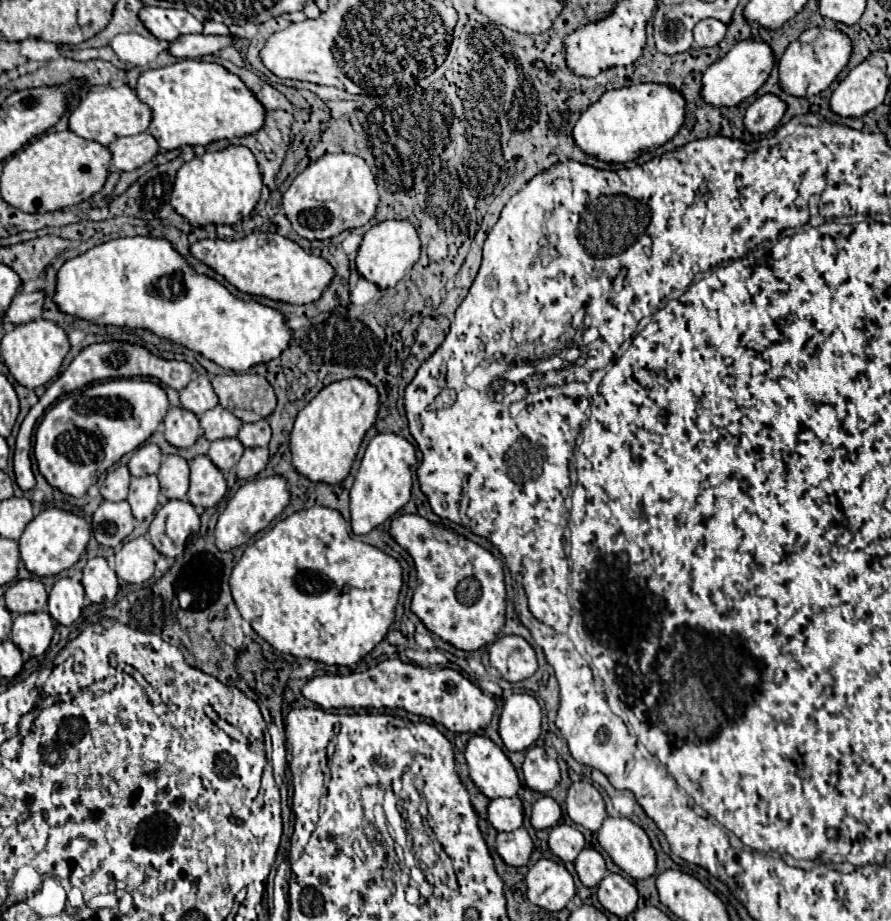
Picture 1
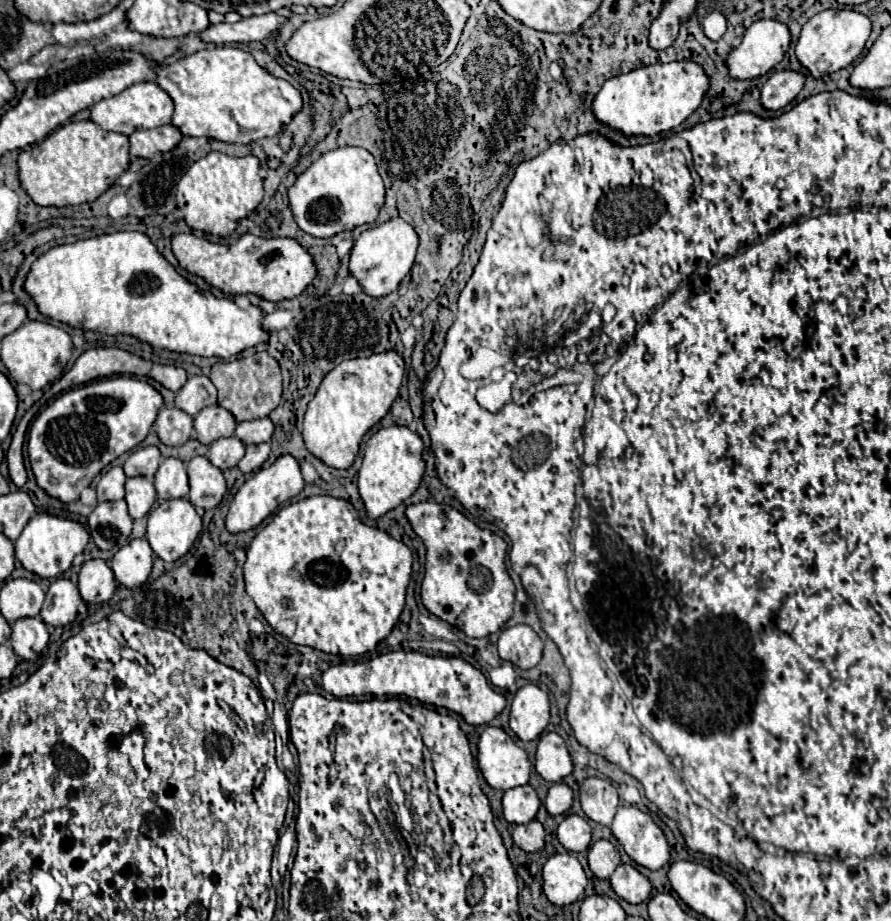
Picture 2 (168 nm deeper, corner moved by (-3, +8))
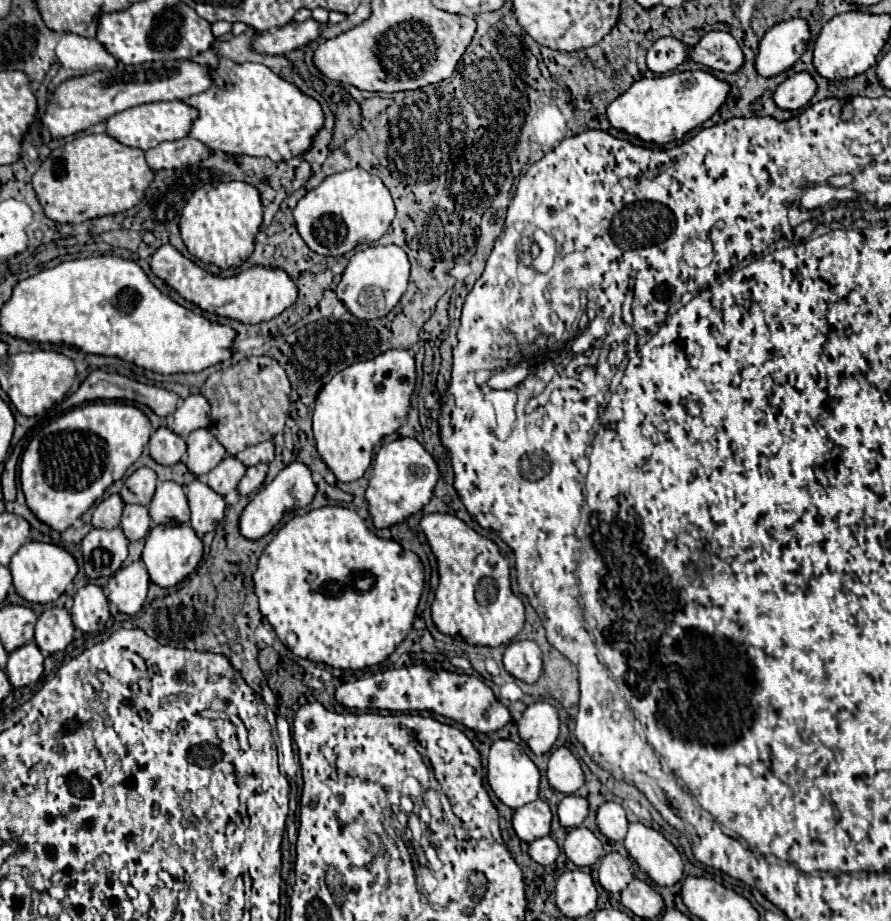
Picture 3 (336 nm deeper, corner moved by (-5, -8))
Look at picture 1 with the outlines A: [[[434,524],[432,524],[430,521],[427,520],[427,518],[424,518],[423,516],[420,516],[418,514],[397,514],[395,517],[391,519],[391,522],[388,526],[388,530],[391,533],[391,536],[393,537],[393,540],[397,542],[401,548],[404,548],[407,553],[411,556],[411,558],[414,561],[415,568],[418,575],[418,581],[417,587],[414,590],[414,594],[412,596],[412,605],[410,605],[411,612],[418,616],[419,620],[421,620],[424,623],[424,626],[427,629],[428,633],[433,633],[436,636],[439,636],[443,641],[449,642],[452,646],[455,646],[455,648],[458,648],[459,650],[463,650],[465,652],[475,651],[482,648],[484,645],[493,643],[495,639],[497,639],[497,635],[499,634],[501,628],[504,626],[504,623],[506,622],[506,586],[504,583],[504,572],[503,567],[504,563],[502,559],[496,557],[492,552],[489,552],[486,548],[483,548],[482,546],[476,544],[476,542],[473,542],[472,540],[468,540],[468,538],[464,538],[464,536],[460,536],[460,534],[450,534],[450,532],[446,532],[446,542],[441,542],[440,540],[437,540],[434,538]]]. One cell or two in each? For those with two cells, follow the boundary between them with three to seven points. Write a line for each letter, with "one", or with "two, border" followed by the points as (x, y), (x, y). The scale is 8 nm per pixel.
A: one

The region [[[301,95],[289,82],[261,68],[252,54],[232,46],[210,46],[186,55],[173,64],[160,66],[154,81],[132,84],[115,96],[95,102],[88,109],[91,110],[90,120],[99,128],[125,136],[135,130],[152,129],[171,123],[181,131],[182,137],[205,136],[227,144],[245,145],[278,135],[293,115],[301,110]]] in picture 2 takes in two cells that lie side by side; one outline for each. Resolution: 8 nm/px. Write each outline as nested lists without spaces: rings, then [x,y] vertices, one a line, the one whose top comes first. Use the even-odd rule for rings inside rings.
[[[210,46],[186,55],[173,64],[162,65],[154,81],[173,100],[174,111],[170,123],[181,131],[182,137],[205,136],[227,144],[250,144],[261,138],[278,135],[302,108],[302,94],[294,86],[267,73],[252,54],[232,46]]]
[[[146,81],[132,84],[119,94],[95,102],[89,108],[94,124],[108,132],[117,132],[125,136],[135,130],[152,129],[170,124],[174,111],[173,100],[164,92],[155,81]]]

